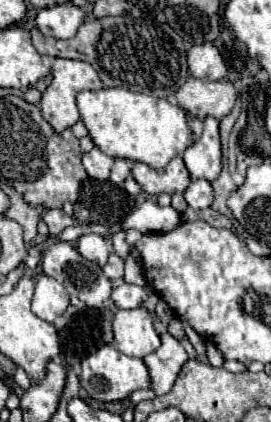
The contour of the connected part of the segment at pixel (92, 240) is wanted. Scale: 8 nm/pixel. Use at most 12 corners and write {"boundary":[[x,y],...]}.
{"boundary":[[97,233],[81,235],[77,249],[99,267],[111,251]]}

